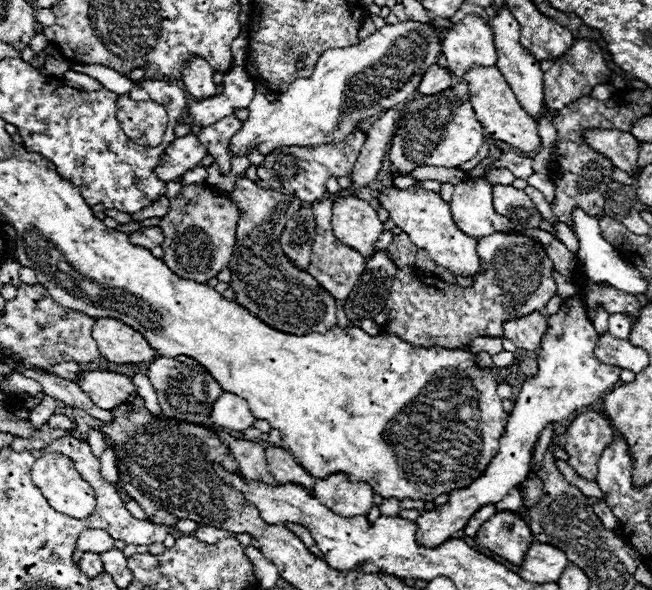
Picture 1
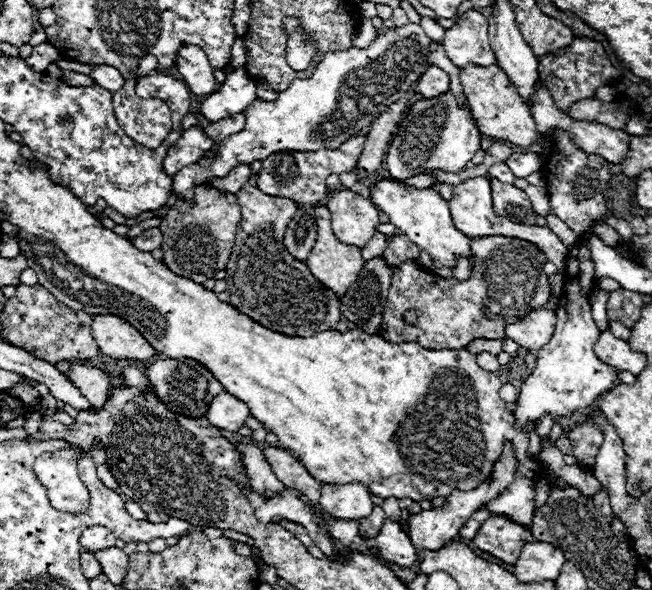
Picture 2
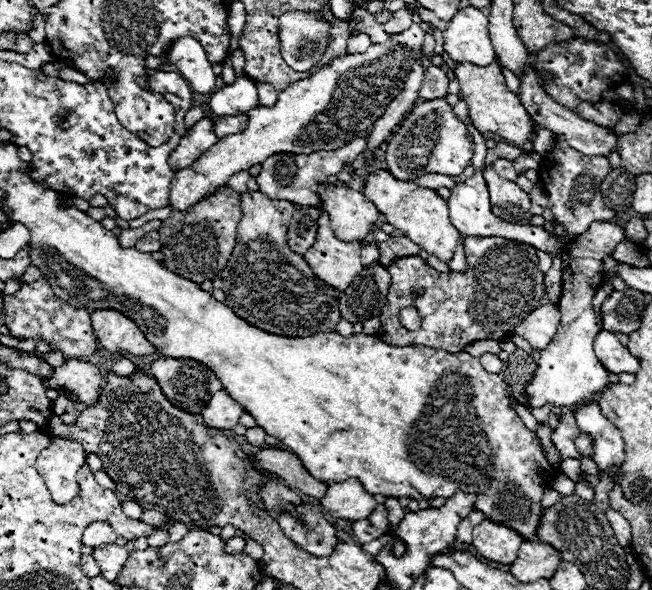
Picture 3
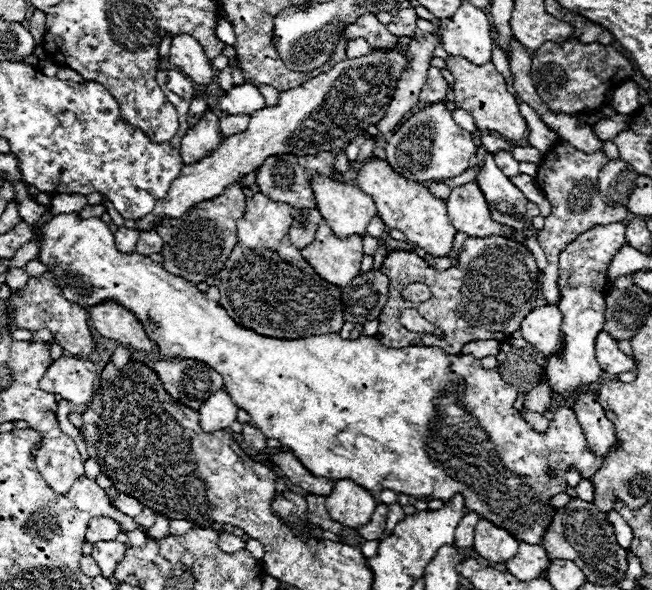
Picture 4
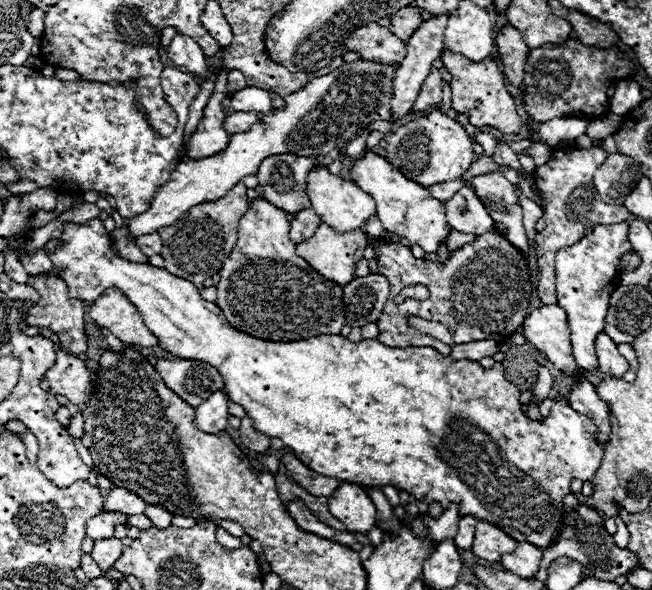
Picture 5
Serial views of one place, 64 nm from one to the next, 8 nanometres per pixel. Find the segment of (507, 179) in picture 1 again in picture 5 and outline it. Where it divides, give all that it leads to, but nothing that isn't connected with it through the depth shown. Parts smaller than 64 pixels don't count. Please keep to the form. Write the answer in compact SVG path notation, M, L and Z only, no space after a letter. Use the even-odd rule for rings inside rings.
M500 142L500 144L496 146L496 152L494 152L492 160L494 160L496 164L500 164L500 166L506 166L506 168L512 168L512 170L520 170L520 160L518 160L516 152L512 152L512 150L506 146L506 142Z

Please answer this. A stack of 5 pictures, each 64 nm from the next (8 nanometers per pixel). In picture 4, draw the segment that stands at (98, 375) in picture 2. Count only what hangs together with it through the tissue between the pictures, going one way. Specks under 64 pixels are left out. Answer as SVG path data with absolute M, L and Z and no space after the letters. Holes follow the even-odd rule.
M62 356L50 364L44 378L40 380L40 386L42 390L60 394L74 404L90 404L98 378L100 376L92 362Z

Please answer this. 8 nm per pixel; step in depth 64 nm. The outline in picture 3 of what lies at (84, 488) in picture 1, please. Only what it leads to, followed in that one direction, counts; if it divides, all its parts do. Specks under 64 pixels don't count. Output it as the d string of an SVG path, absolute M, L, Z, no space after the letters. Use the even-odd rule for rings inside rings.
M52 438L52 444L36 458L36 470L56 504L68 504L74 500L74 492L80 492L76 474L84 460L84 448L74 440L62 438Z

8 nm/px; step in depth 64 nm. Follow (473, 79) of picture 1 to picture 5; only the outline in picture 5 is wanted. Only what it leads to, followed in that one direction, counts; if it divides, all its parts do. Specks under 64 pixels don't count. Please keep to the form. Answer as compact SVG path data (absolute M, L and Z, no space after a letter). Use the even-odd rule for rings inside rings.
M450 50L442 52L444 68L452 74L450 88L452 88L452 108L456 112L468 112L472 126L492 126L508 136L520 134L524 122L518 116L514 98L508 94L504 84L504 74L496 66L492 58L486 58L486 62L470 62L462 54L454 54Z

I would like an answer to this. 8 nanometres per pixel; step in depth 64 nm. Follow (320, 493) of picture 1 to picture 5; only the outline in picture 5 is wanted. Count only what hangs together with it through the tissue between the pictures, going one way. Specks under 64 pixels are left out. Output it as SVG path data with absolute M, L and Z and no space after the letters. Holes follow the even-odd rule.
M340 482L334 496L328 498L328 510L334 518L346 524L348 530L362 534L366 534L364 530L370 530L376 520L376 506L372 498L362 486L350 482Z

